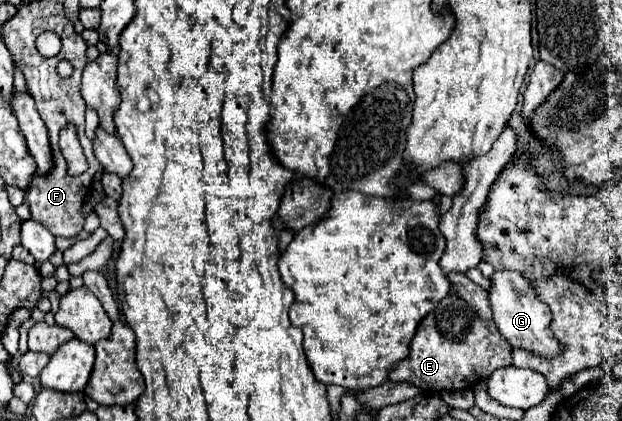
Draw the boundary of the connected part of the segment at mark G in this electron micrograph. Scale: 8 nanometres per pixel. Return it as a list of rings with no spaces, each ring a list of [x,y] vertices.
[[[510,270],[494,272],[490,280],[492,280],[490,304],[494,310],[494,322],[500,334],[510,342],[510,346],[528,350],[534,356],[540,356],[546,360],[560,356],[564,352],[564,346],[562,342],[558,342],[558,338],[554,338],[554,332],[550,330],[552,312],[544,302],[536,298],[530,282],[518,272],[510,272]]]

